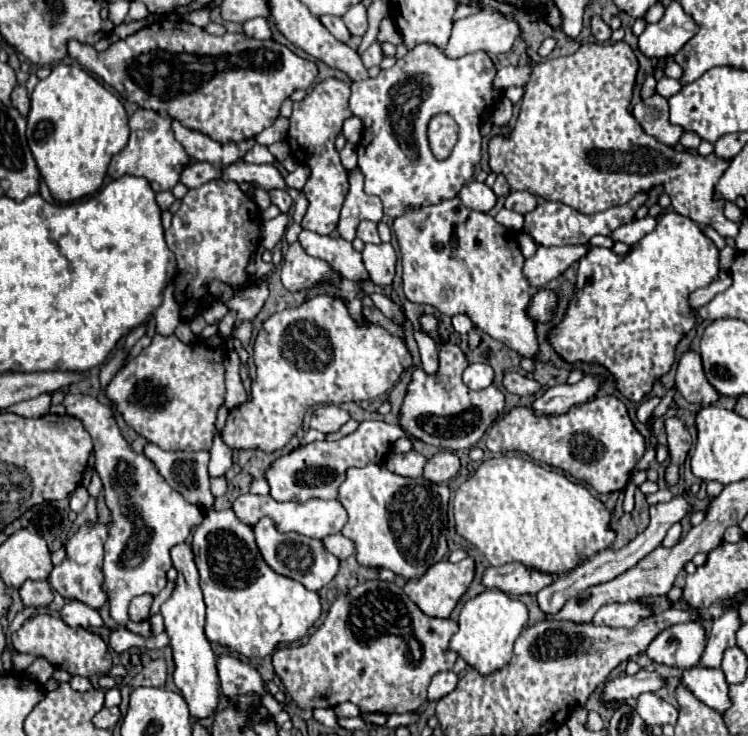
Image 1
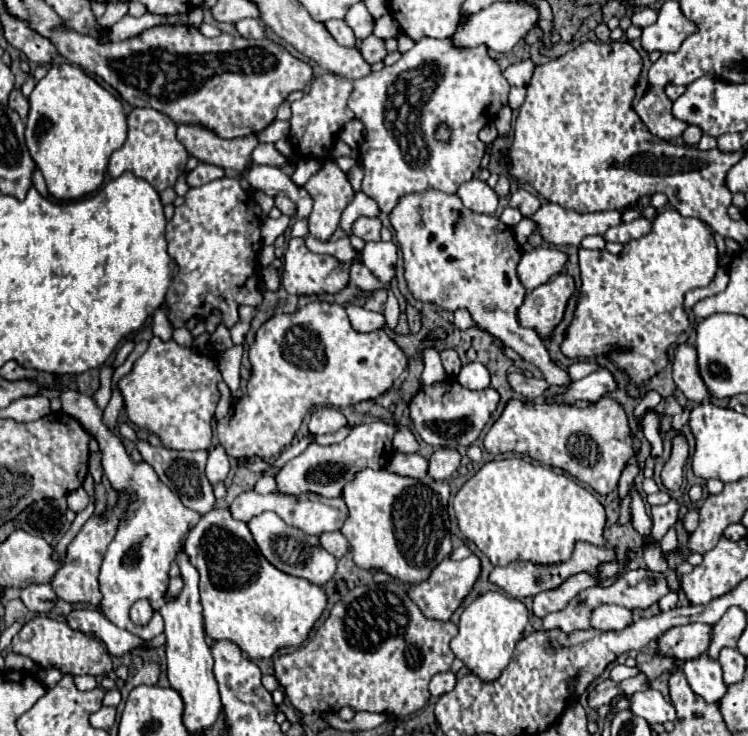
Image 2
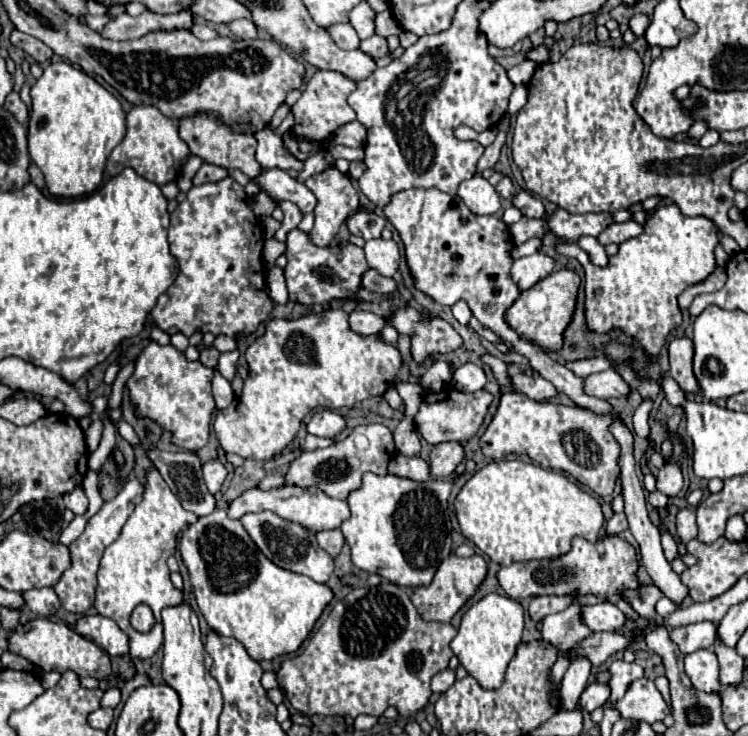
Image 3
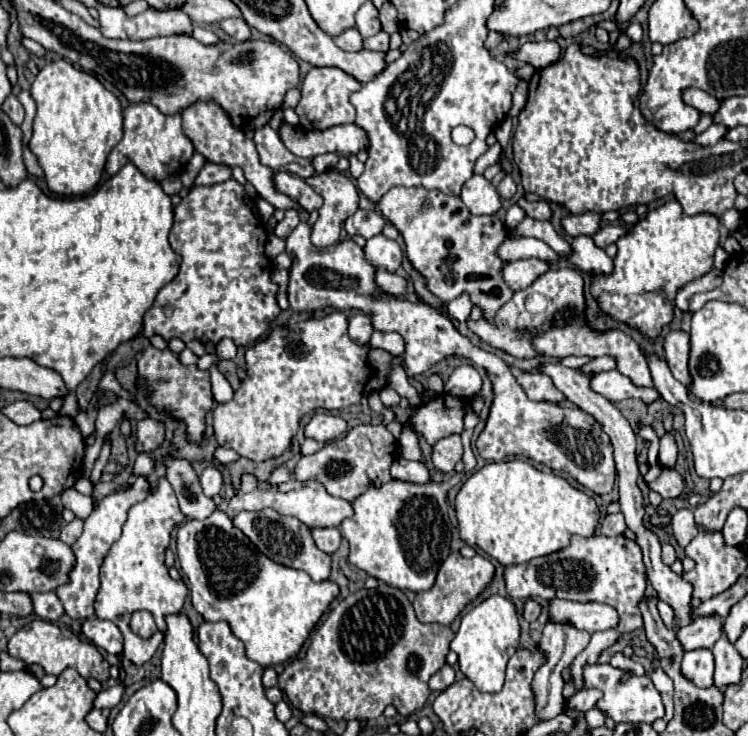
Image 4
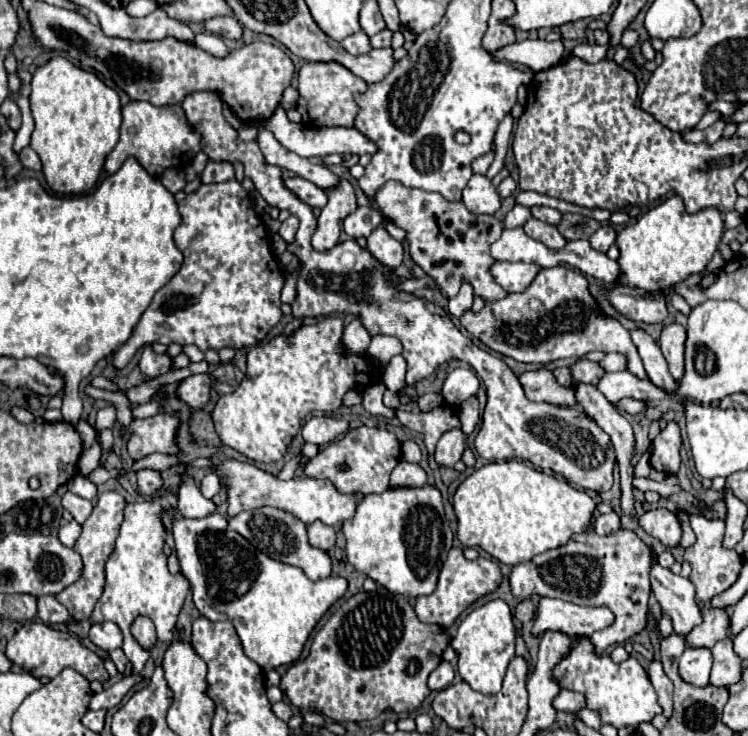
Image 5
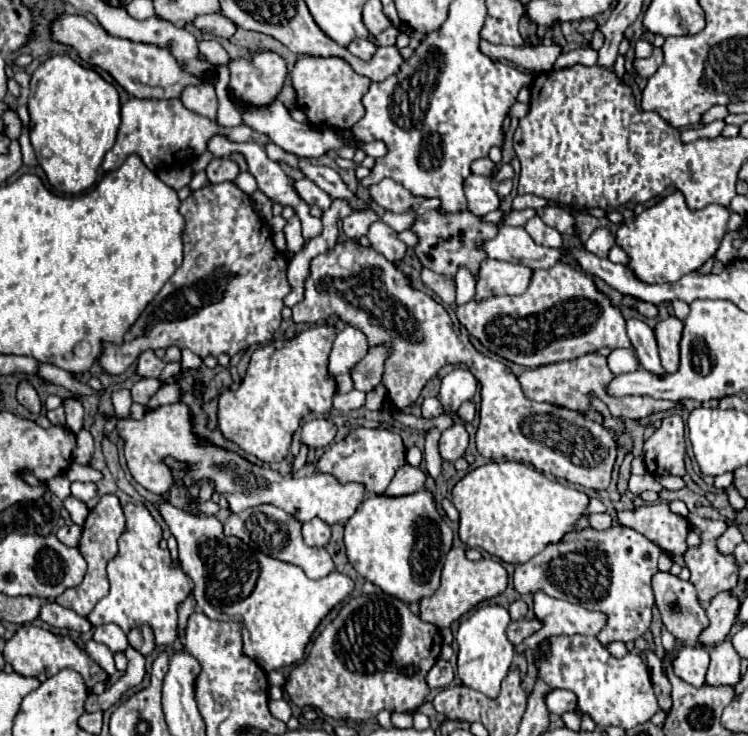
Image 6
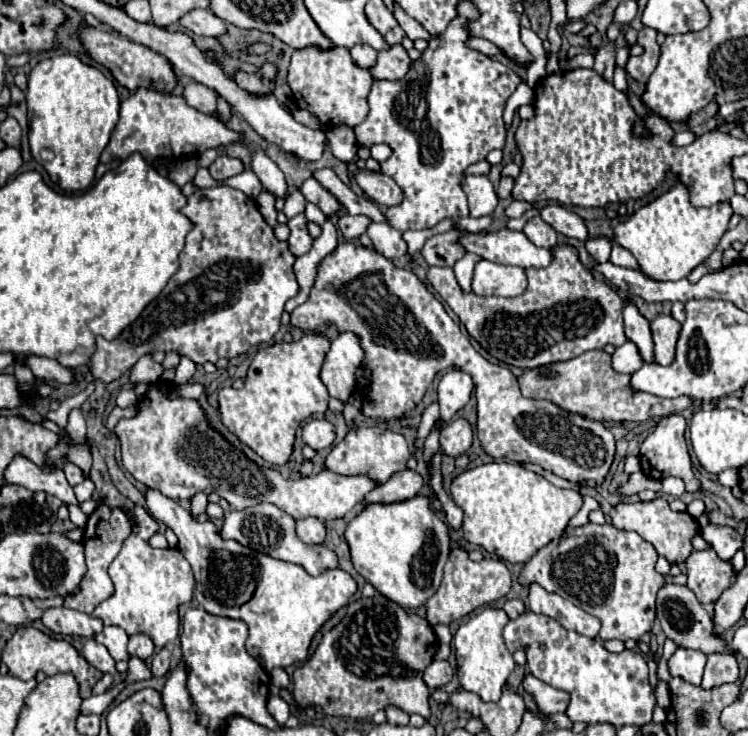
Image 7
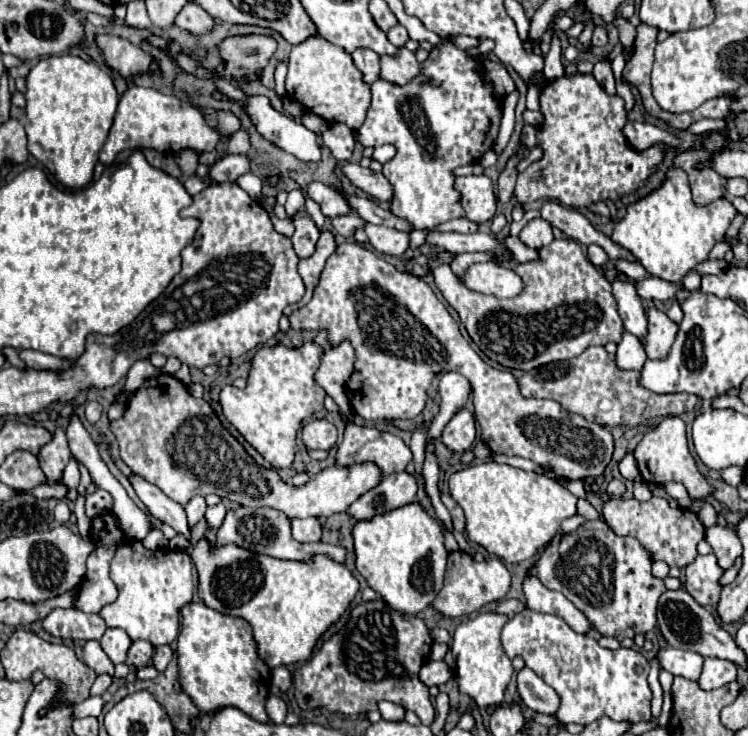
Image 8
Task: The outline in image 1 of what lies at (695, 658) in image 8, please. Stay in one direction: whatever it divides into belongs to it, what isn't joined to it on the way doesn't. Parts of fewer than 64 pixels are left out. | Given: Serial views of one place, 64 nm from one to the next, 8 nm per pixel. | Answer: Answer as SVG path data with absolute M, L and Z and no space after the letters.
M688 668L684 670L682 682L698 700L720 714L724 714L724 710L730 706L728 682L724 680L724 672L720 668Z

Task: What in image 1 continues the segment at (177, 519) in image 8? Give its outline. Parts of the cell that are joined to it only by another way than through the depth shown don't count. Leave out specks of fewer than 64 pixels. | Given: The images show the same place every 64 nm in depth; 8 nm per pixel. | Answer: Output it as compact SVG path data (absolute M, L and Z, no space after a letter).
M208 510L204 514L204 520L202 524L194 530L192 534L192 552L194 552L194 562L196 562L196 568L200 572L200 588L202 588L202 594L204 594L204 604L206 604L206 638L210 642L218 642L226 648L230 648L234 654L240 654L240 656L246 656L246 658L264 658L268 654L274 652L274 648L278 644L290 644L290 642L296 642L296 640L302 640L308 632L308 628L320 618L320 612L322 612L322 604L320 604L320 594L318 592L312 592L312 590L306 590L300 582L288 578L288 576L280 576L276 574L268 564L264 564L264 558L254 542L254 532L250 526L246 526L244 522L240 522L236 518L236 514L232 510Z

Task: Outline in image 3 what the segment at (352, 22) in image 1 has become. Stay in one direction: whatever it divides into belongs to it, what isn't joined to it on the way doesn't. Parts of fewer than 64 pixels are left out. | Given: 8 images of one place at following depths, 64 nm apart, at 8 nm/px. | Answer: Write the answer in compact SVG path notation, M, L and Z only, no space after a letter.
M360 2L350 12L350 24L354 26L354 30L362 40L374 34L374 18L376 18L376 12L368 6L368 2Z

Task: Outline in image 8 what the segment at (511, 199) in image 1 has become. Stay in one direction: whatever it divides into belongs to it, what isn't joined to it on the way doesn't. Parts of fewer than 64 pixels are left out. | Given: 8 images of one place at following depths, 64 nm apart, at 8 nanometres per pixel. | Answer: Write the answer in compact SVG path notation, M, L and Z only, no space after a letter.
M548 200L542 204L540 208L540 214L544 220L548 220L552 226L560 228L562 232L566 232L570 238L576 238L578 242L590 246L590 244L598 244L600 248L604 248L604 252L608 254L610 260L630 260L634 262L636 258L632 256L632 252L628 252L626 248L620 248L618 244L614 244L610 240L610 236L602 234L600 230L596 230L590 220L586 216L582 216L578 210L572 210L572 208L566 208L562 206L560 202L556 200Z

